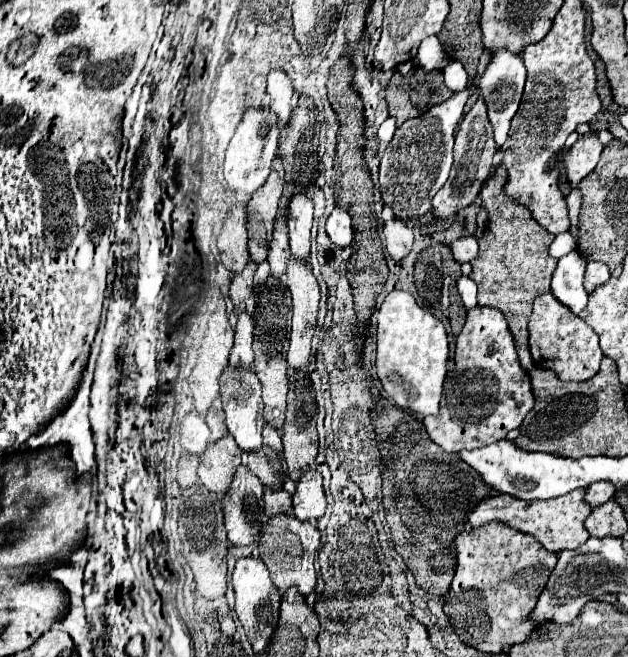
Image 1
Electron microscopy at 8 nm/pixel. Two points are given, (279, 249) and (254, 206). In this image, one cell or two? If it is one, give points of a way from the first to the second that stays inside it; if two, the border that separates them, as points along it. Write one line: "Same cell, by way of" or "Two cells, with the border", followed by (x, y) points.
Two cells, with the border (267, 260), (269, 254), (269, 245), (273, 240), (275, 223), (277, 222), (277, 219), (280, 216)

